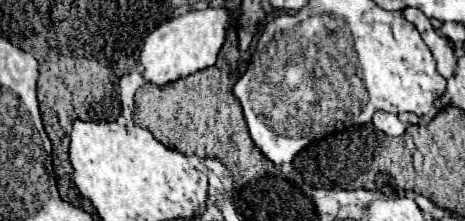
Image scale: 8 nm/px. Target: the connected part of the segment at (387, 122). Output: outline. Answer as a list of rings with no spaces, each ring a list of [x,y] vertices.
[[[376,111],[372,117],[372,123],[376,125],[376,129],[384,131],[386,135],[402,135],[406,131],[406,125],[400,123],[396,115],[386,111]]]

